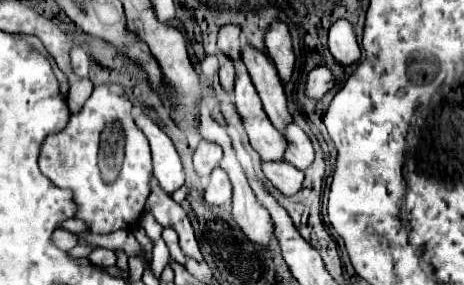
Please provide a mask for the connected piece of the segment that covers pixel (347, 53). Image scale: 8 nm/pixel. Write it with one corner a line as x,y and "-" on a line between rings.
340,19
332,25
330,35
328,35
328,49
340,65
352,65
360,59
358,41
356,41
354,29
348,21

